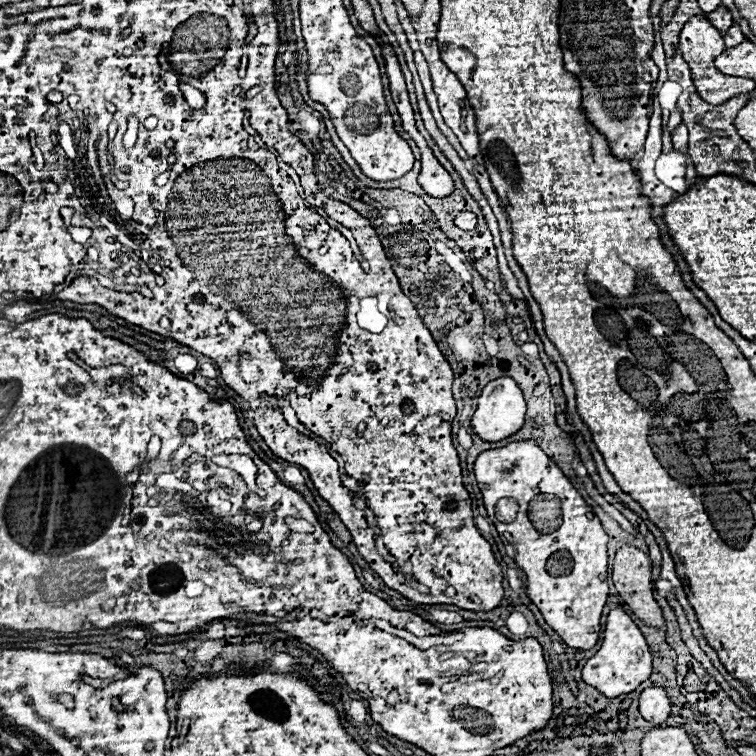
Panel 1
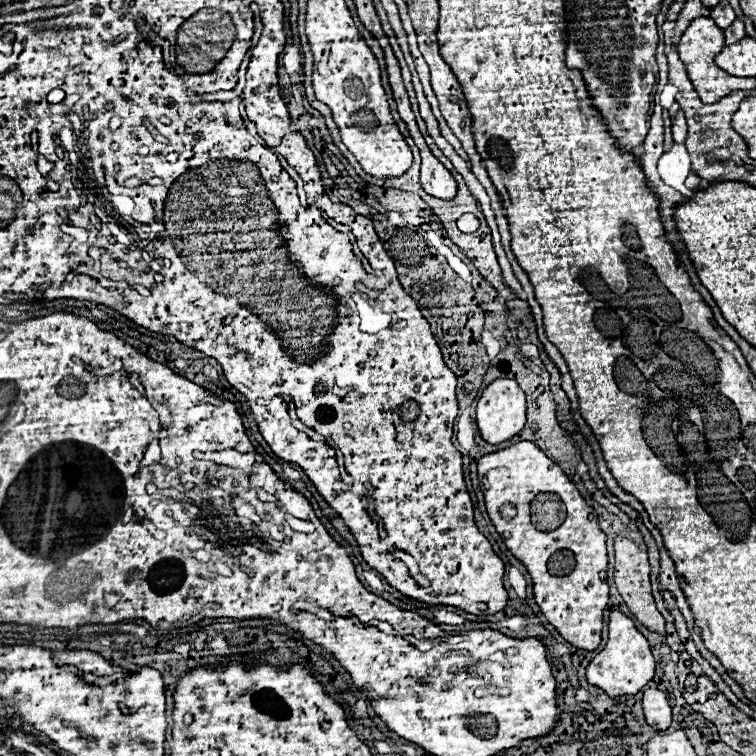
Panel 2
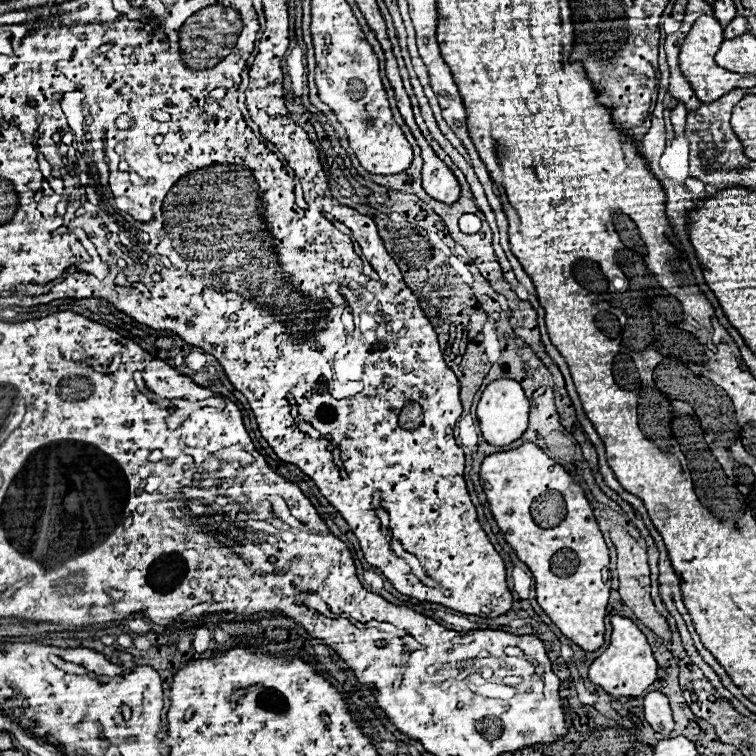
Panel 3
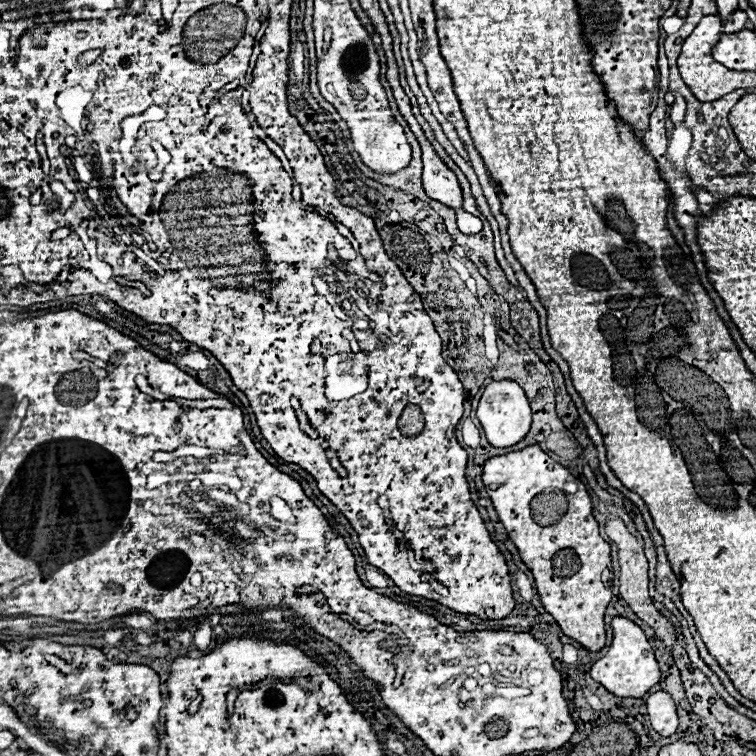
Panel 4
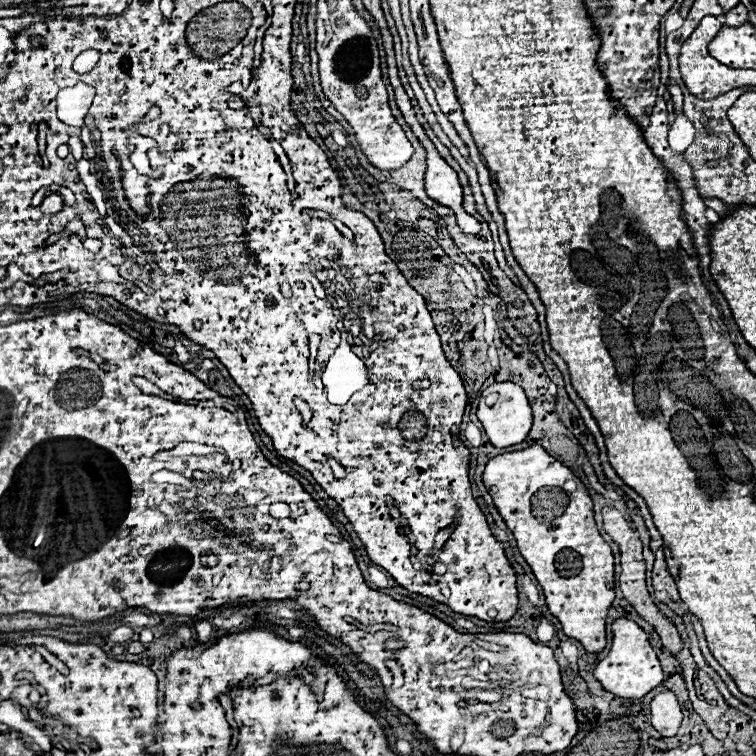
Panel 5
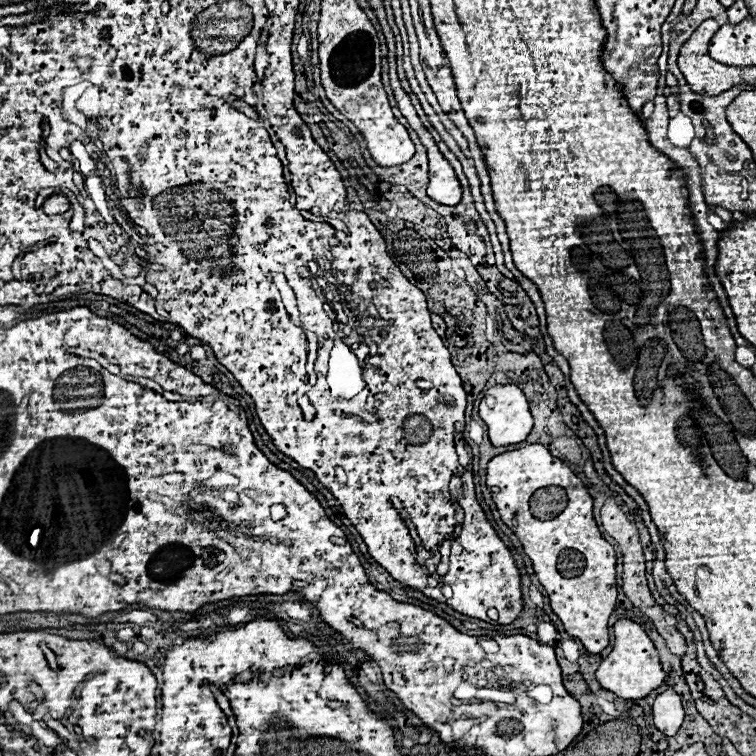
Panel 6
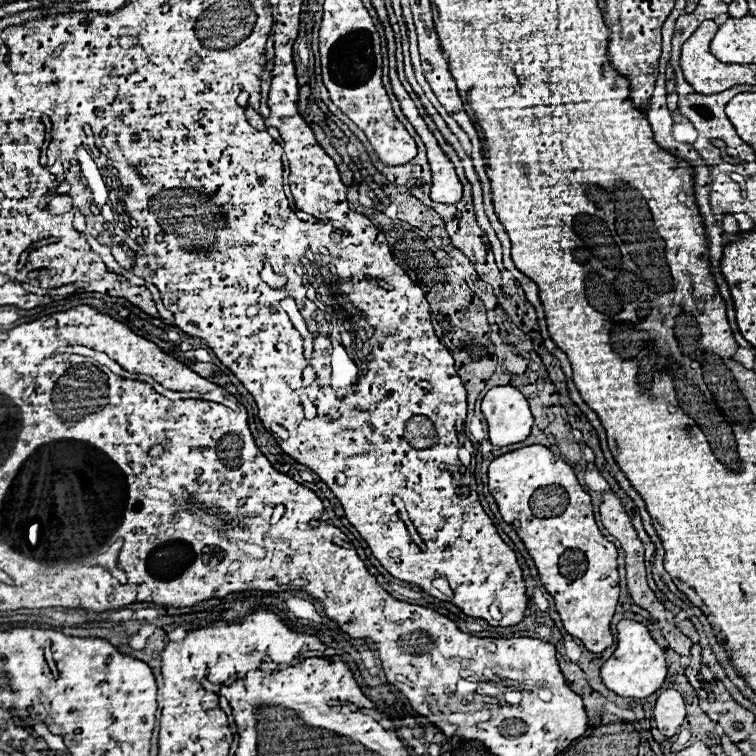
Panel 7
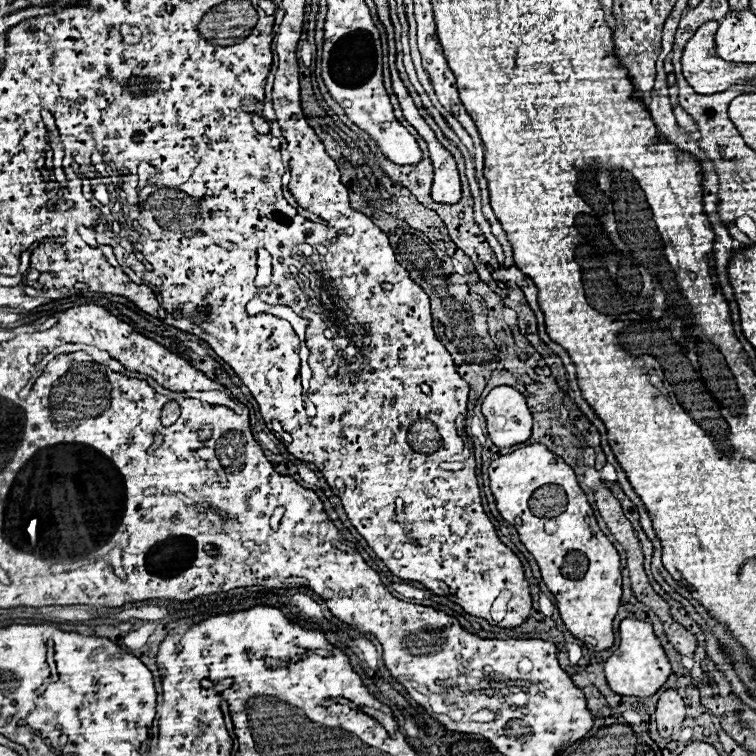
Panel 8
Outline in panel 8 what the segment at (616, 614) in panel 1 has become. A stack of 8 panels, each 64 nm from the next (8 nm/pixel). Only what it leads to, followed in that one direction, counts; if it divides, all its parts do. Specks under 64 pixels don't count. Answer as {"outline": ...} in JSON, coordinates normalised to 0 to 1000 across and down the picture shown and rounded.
{"outline":[[[825,817],[820,823],[820,854],[799,876],[799,894],[807,910],[820,921],[854,923],[854,921],[868,918],[876,910],[876,905],[886,894],[886,878],[870,844],[862,836],[862,825],[836,820],[836,817]]]}

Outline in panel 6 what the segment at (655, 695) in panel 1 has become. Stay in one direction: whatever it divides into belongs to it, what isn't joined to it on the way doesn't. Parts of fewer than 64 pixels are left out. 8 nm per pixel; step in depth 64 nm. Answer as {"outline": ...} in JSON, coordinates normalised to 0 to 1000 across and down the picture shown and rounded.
{"outline":[[[892,913],[876,915],[862,931],[862,944],[865,944],[865,960],[878,974],[884,974],[884,976],[894,974],[894,968],[905,952],[905,937],[902,937],[899,921]]]}

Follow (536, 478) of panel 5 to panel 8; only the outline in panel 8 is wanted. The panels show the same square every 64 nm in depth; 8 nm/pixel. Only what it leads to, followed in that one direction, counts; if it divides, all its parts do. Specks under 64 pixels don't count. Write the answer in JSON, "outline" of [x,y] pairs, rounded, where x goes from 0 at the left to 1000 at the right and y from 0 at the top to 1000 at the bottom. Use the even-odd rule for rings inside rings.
{"outline":[[[704,587],[661,603],[648,614],[648,648],[656,659],[656,669],[664,685],[683,696],[690,720],[709,738],[717,767],[733,786],[735,802],[751,836],[778,852],[778,860],[804,860],[812,852],[810,820],[817,810],[823,788],[820,735],[812,720],[791,698],[783,669],[762,638],[759,622],[741,603],[730,601],[720,587]],[[759,728],[770,730],[778,738],[778,754],[767,767],[746,765],[741,757],[746,735]]]}

